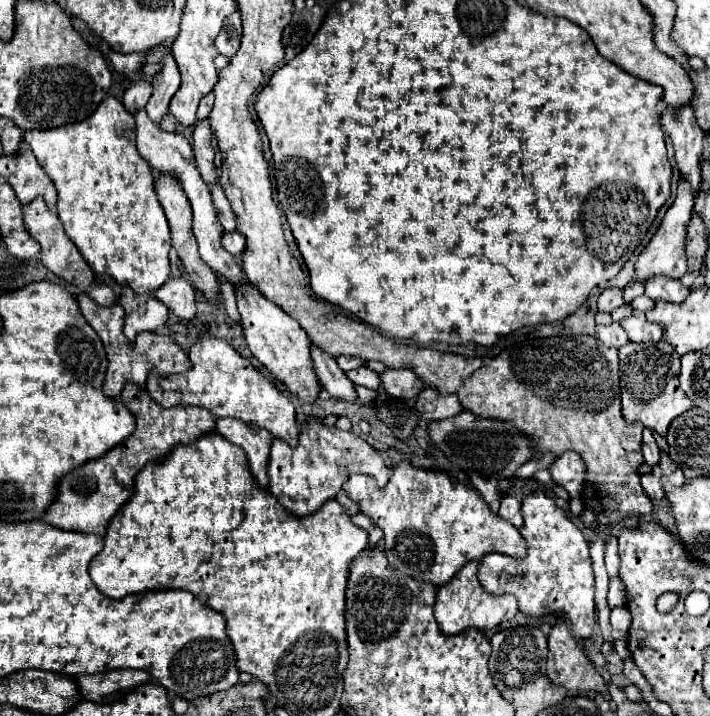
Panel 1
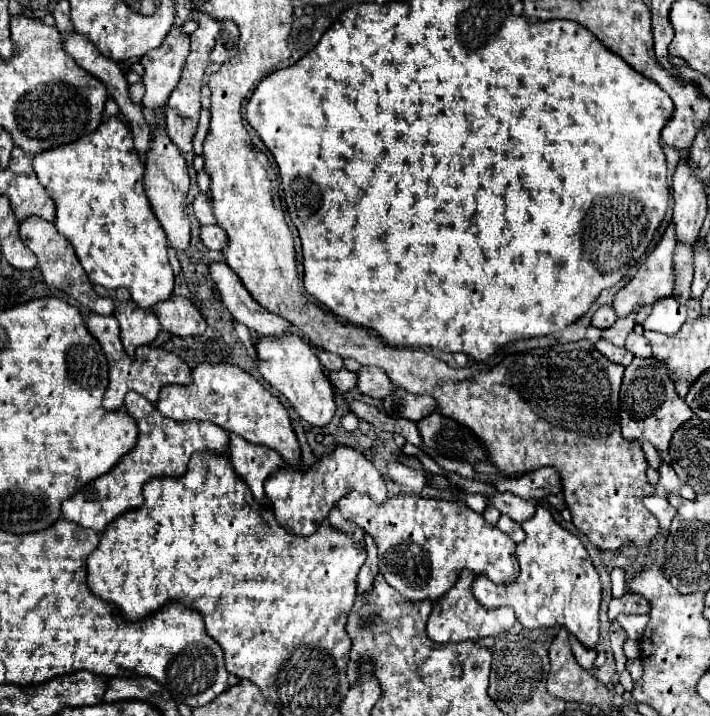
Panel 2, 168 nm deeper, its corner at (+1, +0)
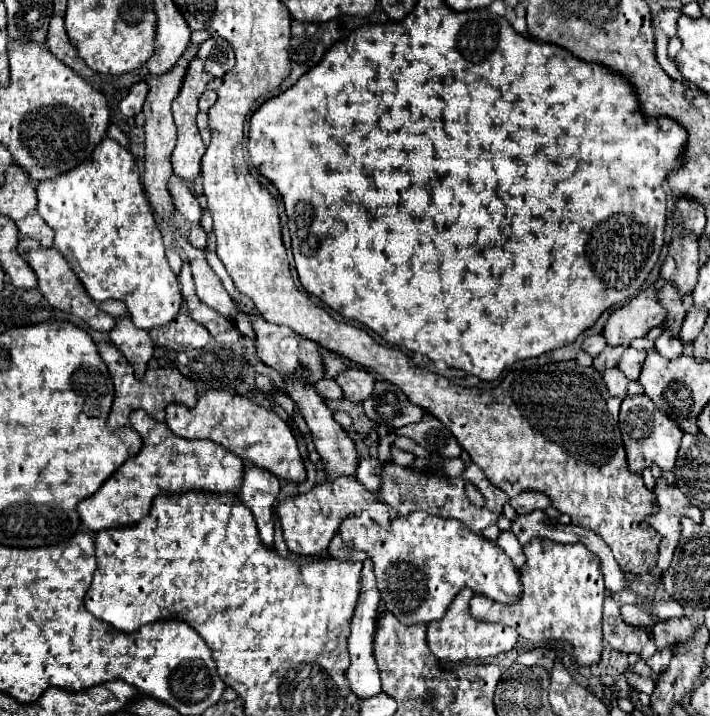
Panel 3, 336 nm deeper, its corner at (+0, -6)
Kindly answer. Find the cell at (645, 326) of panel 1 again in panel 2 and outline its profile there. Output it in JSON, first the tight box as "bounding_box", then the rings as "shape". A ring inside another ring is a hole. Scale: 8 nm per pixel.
{"bounding_box":[625,331,651,359],"shape":[[[633,331],[627,335],[625,347],[627,347],[635,357],[643,357],[643,359],[651,357],[651,345],[649,345],[649,341],[647,341],[643,335],[637,335],[637,333],[633,333]]]}

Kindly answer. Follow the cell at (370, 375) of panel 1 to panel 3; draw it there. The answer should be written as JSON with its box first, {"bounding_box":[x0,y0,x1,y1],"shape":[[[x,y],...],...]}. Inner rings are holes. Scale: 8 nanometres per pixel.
{"bounding_box":[316,377,342,399],"shape":[[[324,377],[320,383],[316,383],[316,389],[326,399],[342,399],[342,387],[336,383],[336,379]]]}

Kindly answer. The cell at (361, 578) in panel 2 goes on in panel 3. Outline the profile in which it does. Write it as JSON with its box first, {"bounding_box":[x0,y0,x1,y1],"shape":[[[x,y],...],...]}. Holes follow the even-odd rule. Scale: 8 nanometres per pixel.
{"bounding_box":[346,559,382,697],"shape":[[[366,559],[364,561],[364,569],[362,569],[362,587],[360,587],[360,595],[358,595],[358,603],[354,609],[354,617],[352,617],[352,633],[348,637],[348,651],[350,651],[350,667],[346,671],[348,683],[350,683],[350,691],[358,697],[372,697],[378,695],[382,691],[380,687],[380,673],[378,673],[378,665],[374,659],[374,651],[372,651],[372,641],[374,641],[374,627],[376,627],[376,615],[378,615],[378,607],[380,607],[380,591],[376,587],[376,577],[374,577],[374,569],[372,569],[372,561]]]}

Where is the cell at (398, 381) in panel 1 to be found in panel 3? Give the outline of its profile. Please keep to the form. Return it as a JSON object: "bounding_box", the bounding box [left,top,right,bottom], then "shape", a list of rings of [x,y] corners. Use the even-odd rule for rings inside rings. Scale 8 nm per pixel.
{"bounding_box":[336,367,374,403],"shape":[[[350,367],[346,371],[342,371],[338,377],[336,377],[338,385],[342,387],[344,391],[344,397],[354,401],[354,403],[362,403],[368,399],[368,395],[372,395],[374,391],[374,375],[364,371],[364,369],[356,369],[356,367]]]}

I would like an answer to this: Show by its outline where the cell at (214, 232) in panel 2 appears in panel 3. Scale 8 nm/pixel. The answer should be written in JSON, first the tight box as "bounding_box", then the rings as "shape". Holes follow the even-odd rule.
{"bounding_box":[188,225,208,249],"shape":[[[196,225],[192,231],[190,231],[190,237],[188,237],[190,245],[196,247],[196,249],[206,249],[208,245],[208,235],[204,233],[204,229],[200,225]]]}

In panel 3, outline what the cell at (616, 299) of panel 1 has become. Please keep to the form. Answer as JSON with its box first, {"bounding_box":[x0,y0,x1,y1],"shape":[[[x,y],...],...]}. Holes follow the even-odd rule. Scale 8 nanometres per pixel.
{"bounding_box":[582,333,606,357],"shape":[[[594,333],[594,335],[586,337],[584,343],[582,343],[582,349],[588,351],[592,357],[596,357],[604,347],[606,347],[606,339],[604,339],[602,333]]]}

